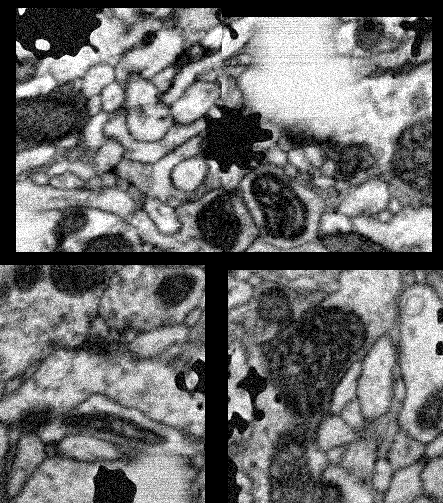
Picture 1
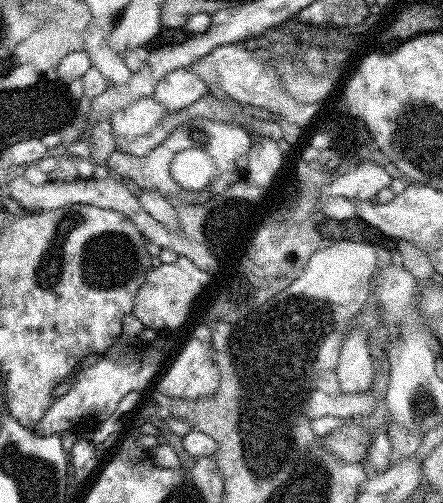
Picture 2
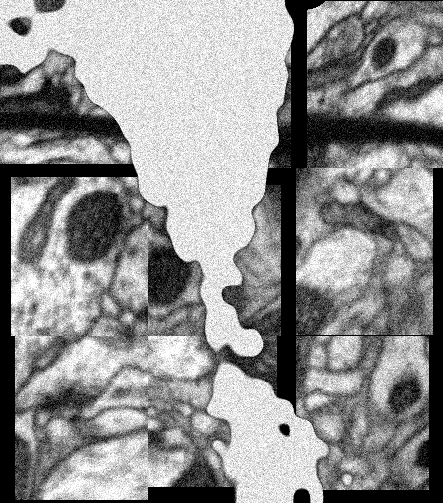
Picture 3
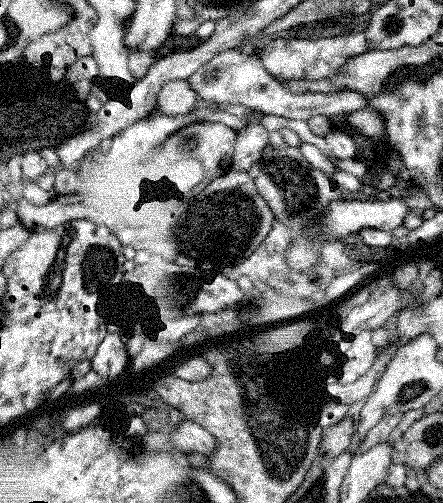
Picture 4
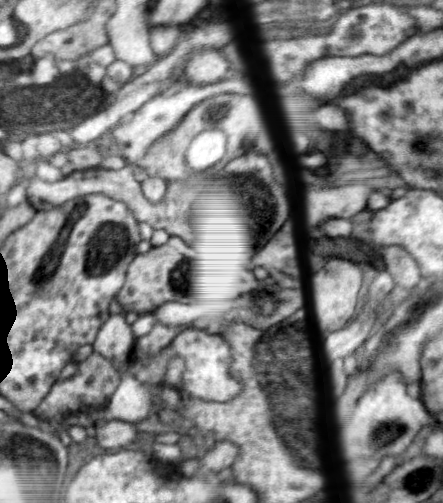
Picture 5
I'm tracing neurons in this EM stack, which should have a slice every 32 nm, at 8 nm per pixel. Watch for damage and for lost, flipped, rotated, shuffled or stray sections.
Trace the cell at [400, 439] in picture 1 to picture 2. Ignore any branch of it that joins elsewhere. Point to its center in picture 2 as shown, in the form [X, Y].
[406, 443]

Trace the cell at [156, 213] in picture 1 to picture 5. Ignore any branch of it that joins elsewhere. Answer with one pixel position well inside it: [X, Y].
[153, 189]

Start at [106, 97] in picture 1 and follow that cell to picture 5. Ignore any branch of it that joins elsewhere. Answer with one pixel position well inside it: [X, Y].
[119, 71]

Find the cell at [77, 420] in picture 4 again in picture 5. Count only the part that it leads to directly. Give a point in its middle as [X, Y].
[113, 435]

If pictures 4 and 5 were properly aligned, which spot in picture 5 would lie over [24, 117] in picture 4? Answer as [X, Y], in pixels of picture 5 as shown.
[35, 106]

